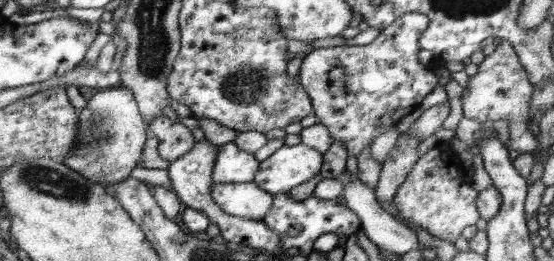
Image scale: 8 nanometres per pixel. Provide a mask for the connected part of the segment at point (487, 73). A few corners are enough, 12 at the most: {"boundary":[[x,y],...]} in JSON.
{"boundary":[[510,42],[478,64],[459,97],[464,116],[507,120],[506,145],[527,179],[534,84]]}

